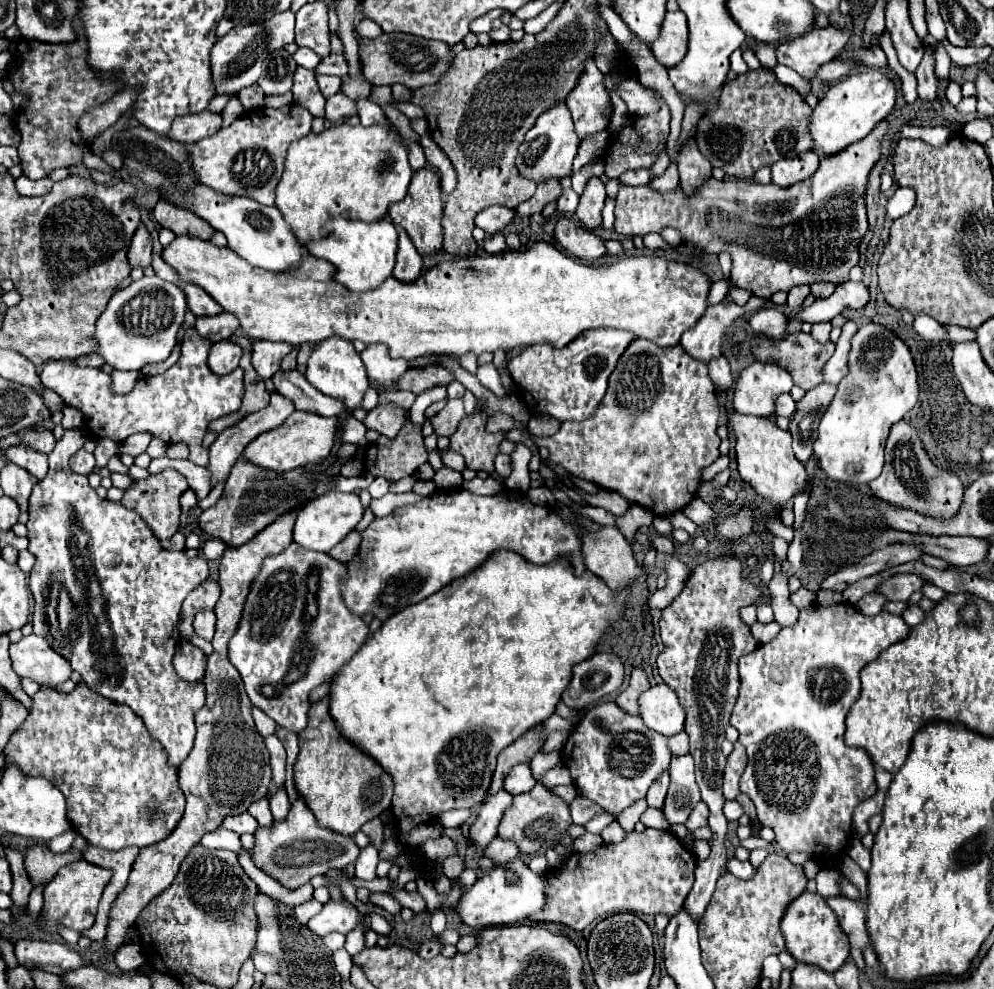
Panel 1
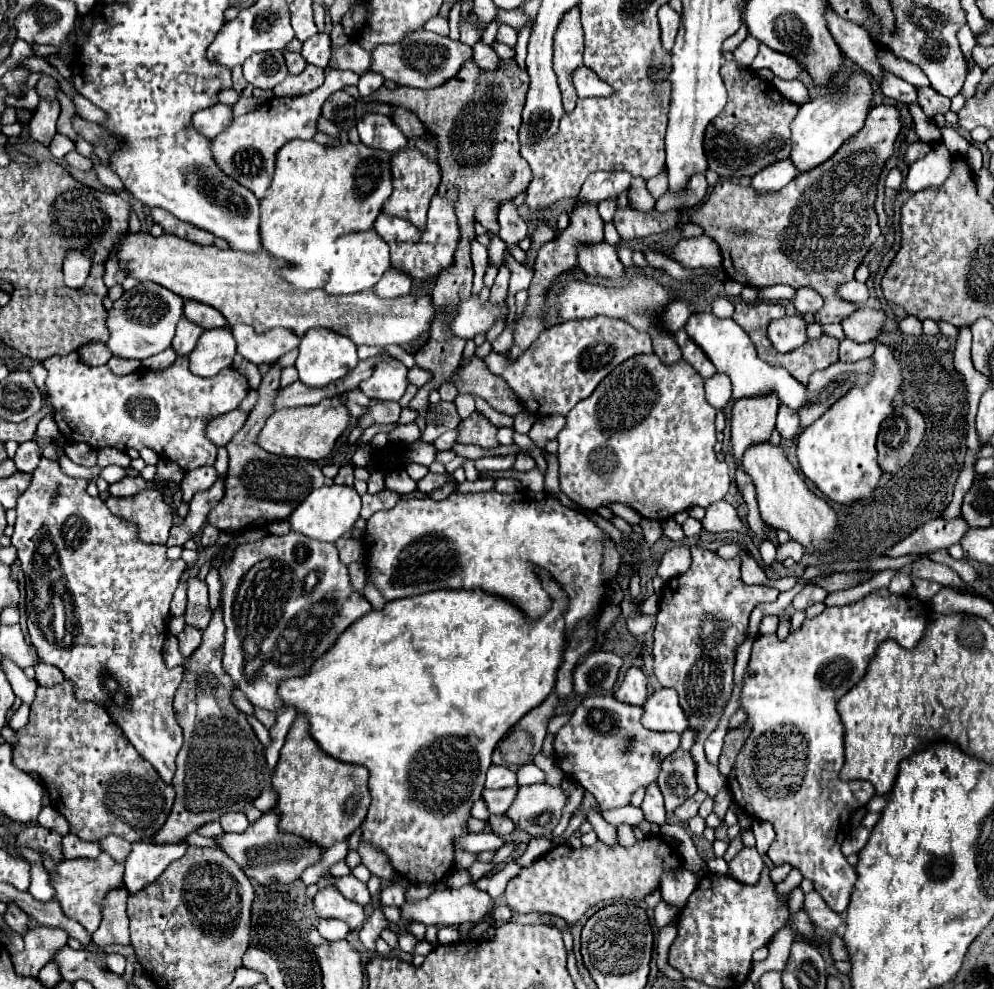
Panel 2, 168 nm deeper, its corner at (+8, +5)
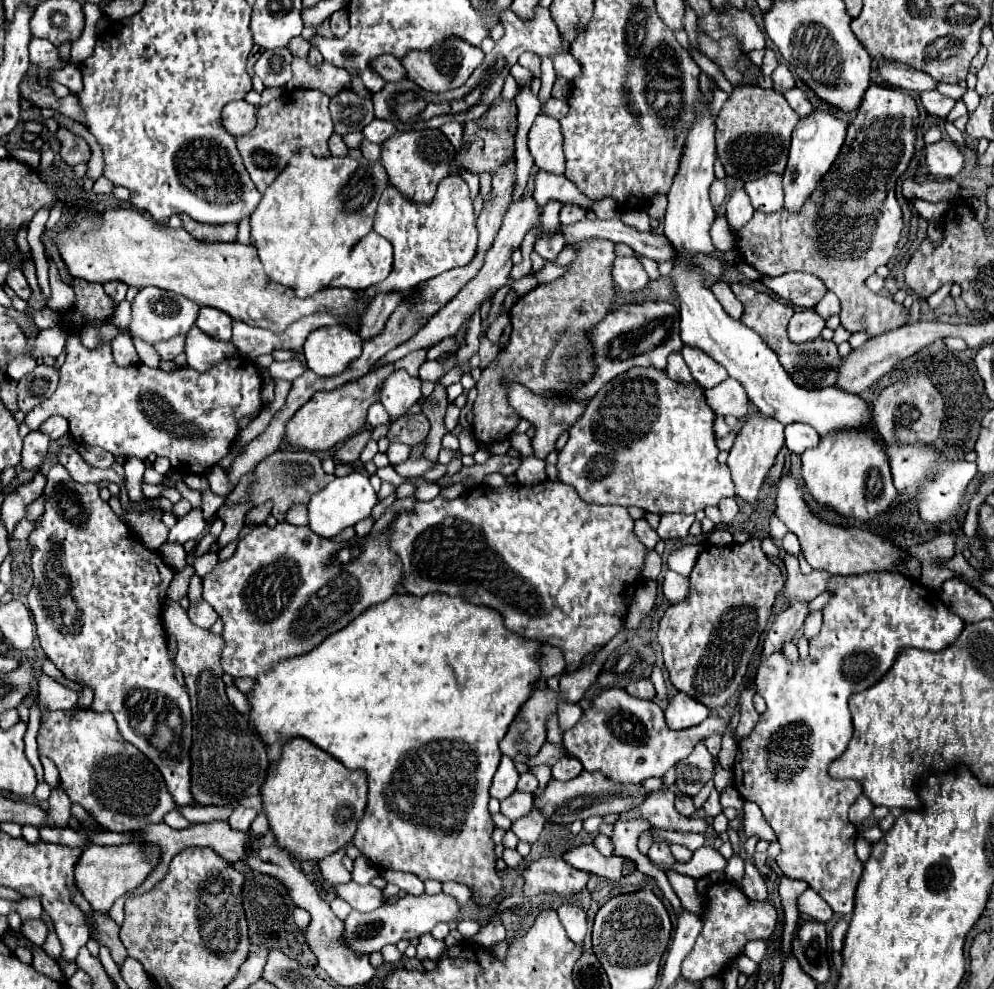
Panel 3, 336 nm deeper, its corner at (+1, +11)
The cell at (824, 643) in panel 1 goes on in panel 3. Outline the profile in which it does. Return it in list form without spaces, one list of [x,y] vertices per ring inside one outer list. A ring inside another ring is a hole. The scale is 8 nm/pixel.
[[[875,571],[833,577],[829,589],[833,591],[833,597],[825,605],[825,617],[819,635],[809,639],[807,659],[789,661],[783,651],[775,651],[769,655],[769,659],[763,659],[761,667],[757,669],[757,695],[765,699],[767,709],[761,715],[755,731],[745,741],[741,741],[733,765],[733,785],[743,799],[759,805],[763,817],[773,827],[781,845],[777,865],[783,875],[807,881],[809,887],[815,889],[835,913],[851,915],[855,887],[859,883],[863,863],[855,855],[857,829],[847,819],[847,811],[863,791],[861,783],[855,779],[839,781],[827,773],[829,763],[845,753],[853,737],[847,699],[851,693],[865,691],[867,687],[875,685],[889,671],[901,647],[941,651],[959,637],[965,623],[943,605],[933,589],[901,573]]]

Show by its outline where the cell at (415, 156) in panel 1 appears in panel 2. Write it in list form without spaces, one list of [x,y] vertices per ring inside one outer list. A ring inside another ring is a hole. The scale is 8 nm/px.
[[[366,113],[366,117],[358,121],[358,133],[360,133],[360,141],[366,147],[382,149],[388,153],[408,147],[408,141],[402,135],[402,131],[390,121],[390,117],[380,113]]]

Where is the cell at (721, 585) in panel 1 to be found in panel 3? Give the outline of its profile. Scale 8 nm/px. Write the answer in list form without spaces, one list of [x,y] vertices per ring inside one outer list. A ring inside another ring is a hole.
[[[749,539],[747,543],[731,543],[723,549],[705,545],[695,569],[689,575],[687,597],[683,601],[673,603],[659,621],[657,641],[663,649],[663,659],[671,683],[709,709],[727,705],[727,701],[741,687],[741,681],[753,659],[753,651],[767,629],[771,607],[781,589],[781,569],[765,557],[765,553],[761,551],[761,539]]]

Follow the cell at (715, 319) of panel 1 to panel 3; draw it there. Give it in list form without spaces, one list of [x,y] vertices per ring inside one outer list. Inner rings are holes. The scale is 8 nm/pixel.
[[[683,347],[681,355],[687,363],[687,367],[691,369],[691,375],[697,383],[701,383],[701,387],[705,390],[709,387],[719,385],[723,379],[727,379],[727,371],[709,355],[705,355],[703,351],[697,351],[695,347]]]

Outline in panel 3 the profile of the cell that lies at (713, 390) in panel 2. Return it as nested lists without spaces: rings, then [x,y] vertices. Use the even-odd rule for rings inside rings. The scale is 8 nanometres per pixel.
[[[725,379],[723,383],[719,383],[717,387],[705,391],[707,403],[709,407],[717,413],[717,415],[735,415],[735,417],[745,417],[749,411],[749,399],[745,395],[745,389],[741,387],[741,383],[737,383],[735,379]]]

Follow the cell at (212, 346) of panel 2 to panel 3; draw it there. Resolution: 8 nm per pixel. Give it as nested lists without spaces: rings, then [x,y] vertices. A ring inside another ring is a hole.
[[[191,327],[185,341],[185,355],[187,365],[193,367],[199,373],[209,371],[213,365],[221,363],[221,359],[237,355],[237,347],[233,347],[231,341],[213,339],[211,335],[205,335],[201,329]]]

